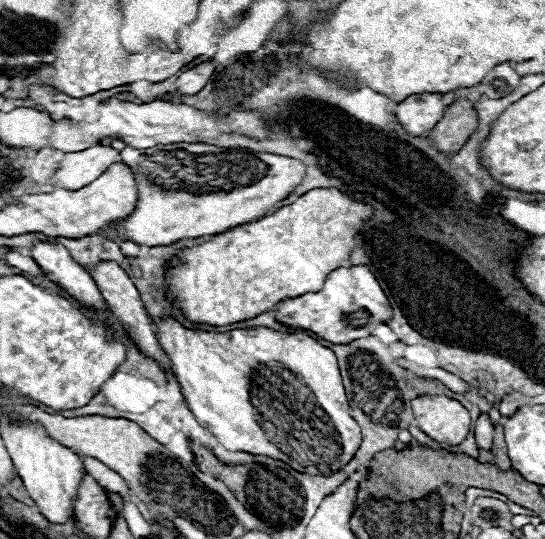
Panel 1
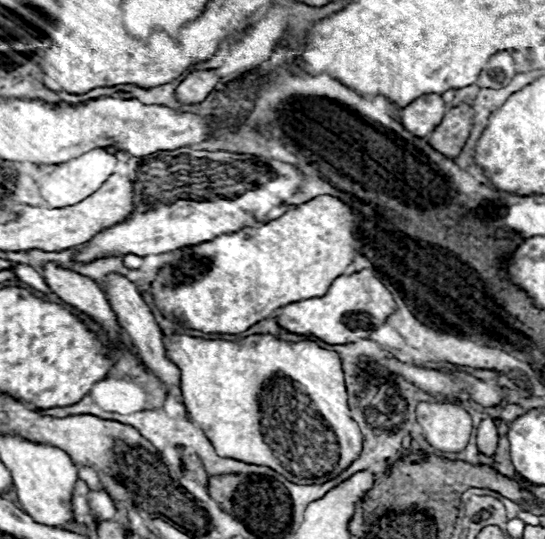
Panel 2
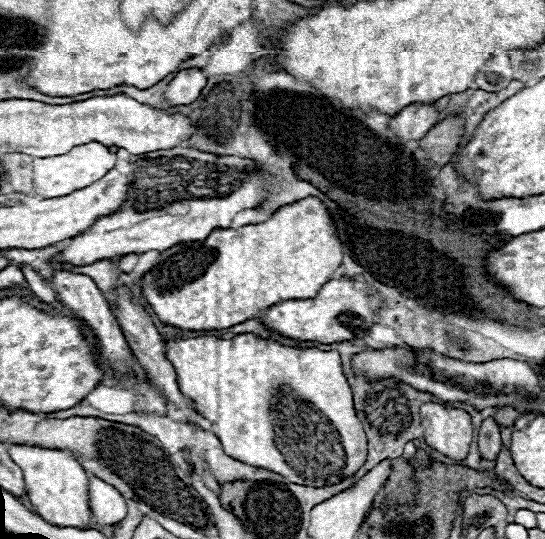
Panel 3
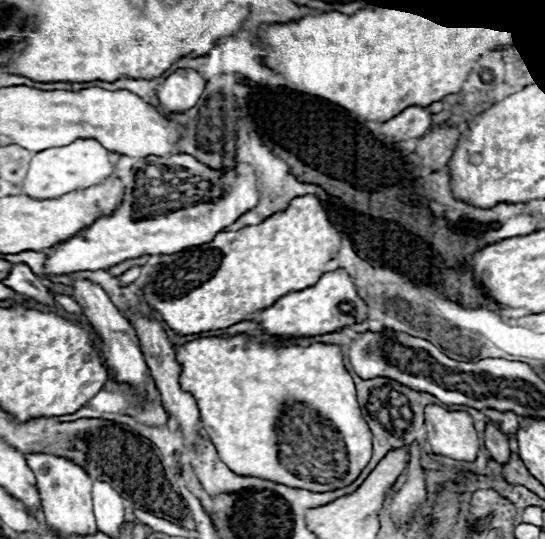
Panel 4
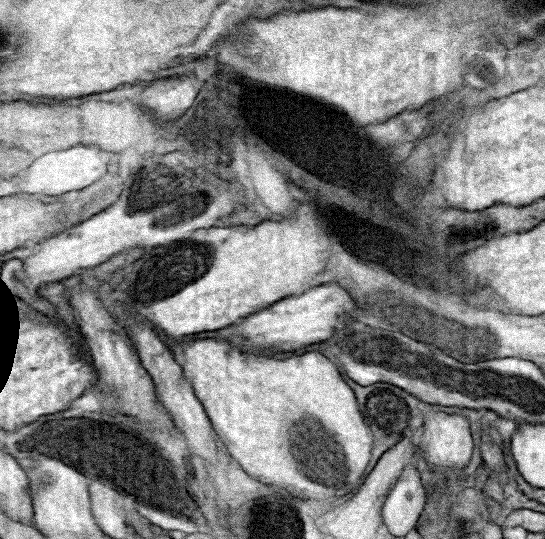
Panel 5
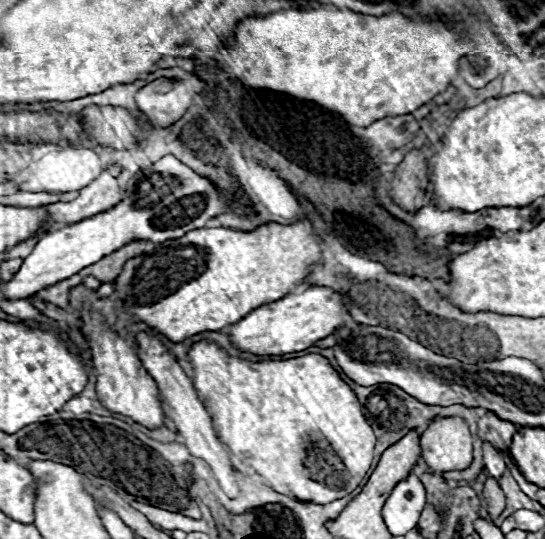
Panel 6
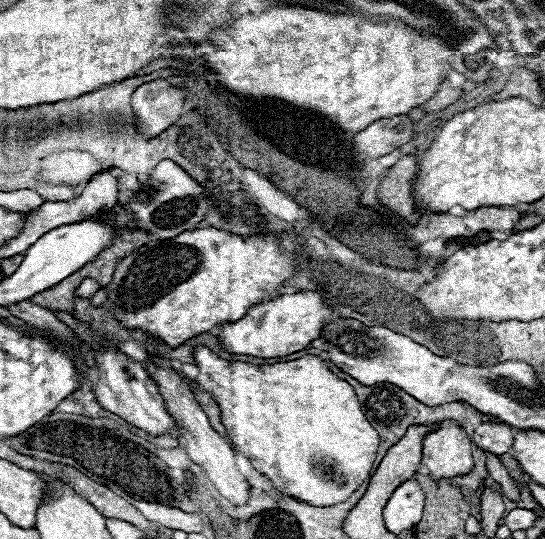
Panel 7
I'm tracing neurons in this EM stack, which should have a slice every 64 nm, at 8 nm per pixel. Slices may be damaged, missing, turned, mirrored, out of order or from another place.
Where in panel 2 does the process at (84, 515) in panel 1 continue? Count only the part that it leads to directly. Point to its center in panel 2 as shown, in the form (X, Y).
(84, 517)

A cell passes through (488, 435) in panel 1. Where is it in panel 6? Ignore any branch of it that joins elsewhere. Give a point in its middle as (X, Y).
(495, 463)

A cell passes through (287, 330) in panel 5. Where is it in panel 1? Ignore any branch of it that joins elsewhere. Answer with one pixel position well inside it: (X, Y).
(352, 304)

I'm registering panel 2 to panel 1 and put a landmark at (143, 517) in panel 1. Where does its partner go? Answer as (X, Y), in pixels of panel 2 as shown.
(129, 519)

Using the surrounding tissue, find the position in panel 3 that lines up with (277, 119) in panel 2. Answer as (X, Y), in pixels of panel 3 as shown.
(270, 117)

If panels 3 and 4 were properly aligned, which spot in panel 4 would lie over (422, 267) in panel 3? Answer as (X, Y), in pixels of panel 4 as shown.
(421, 262)

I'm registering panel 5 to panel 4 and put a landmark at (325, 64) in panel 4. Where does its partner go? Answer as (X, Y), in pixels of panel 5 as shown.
(321, 61)

